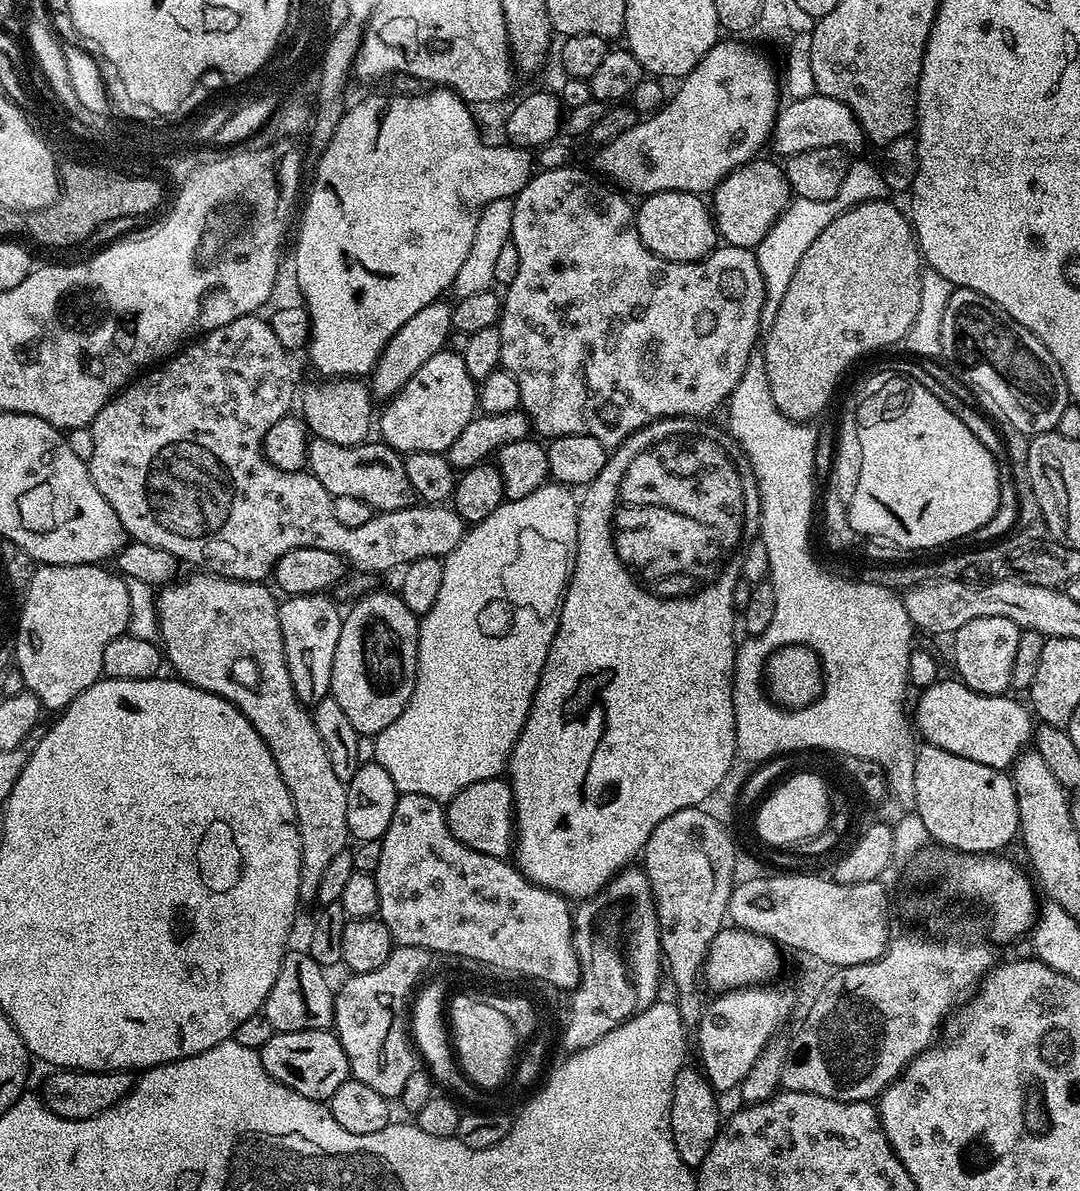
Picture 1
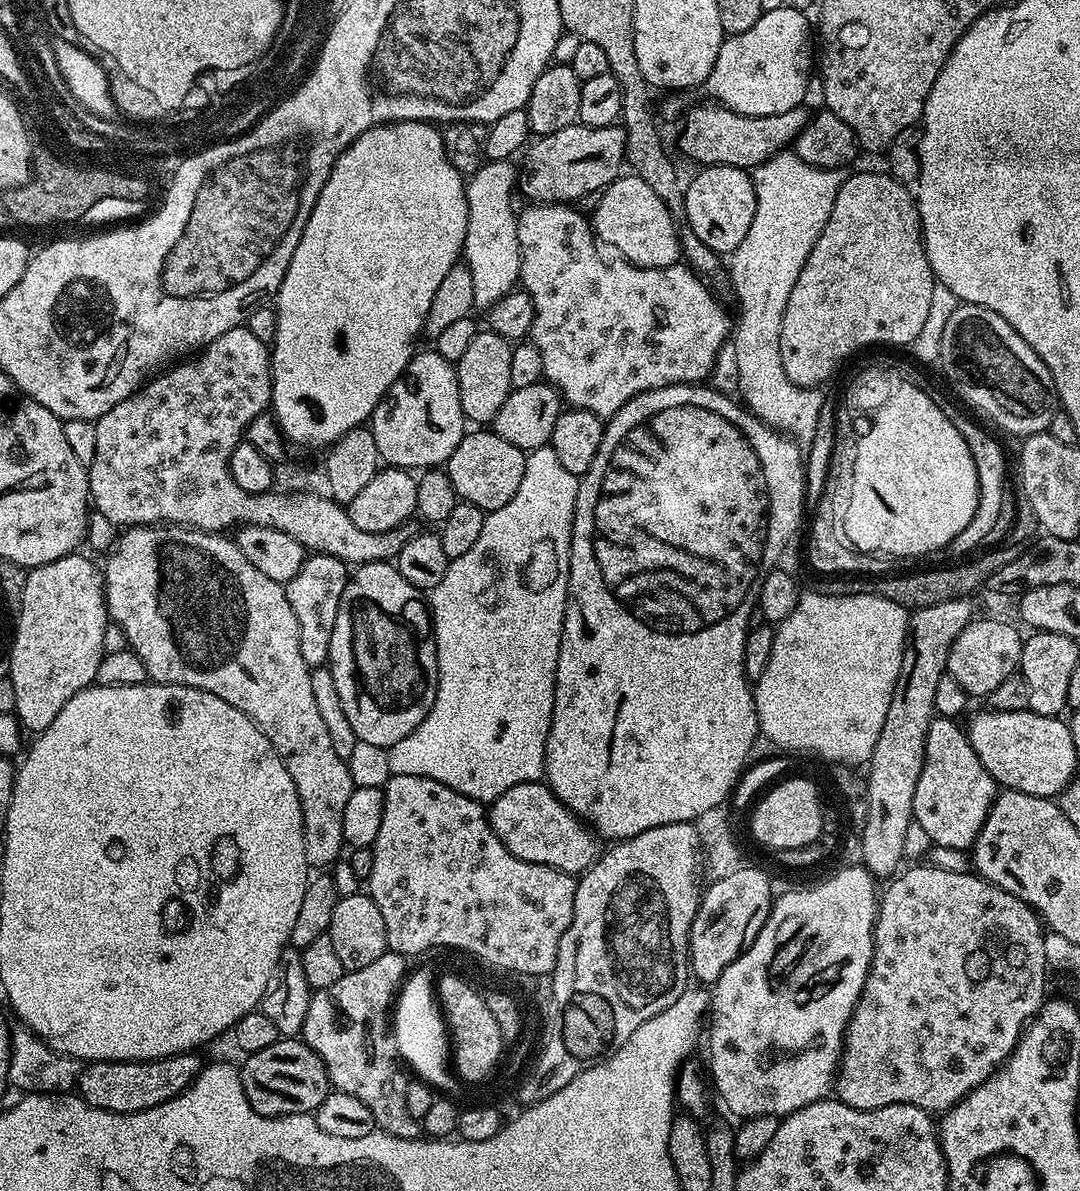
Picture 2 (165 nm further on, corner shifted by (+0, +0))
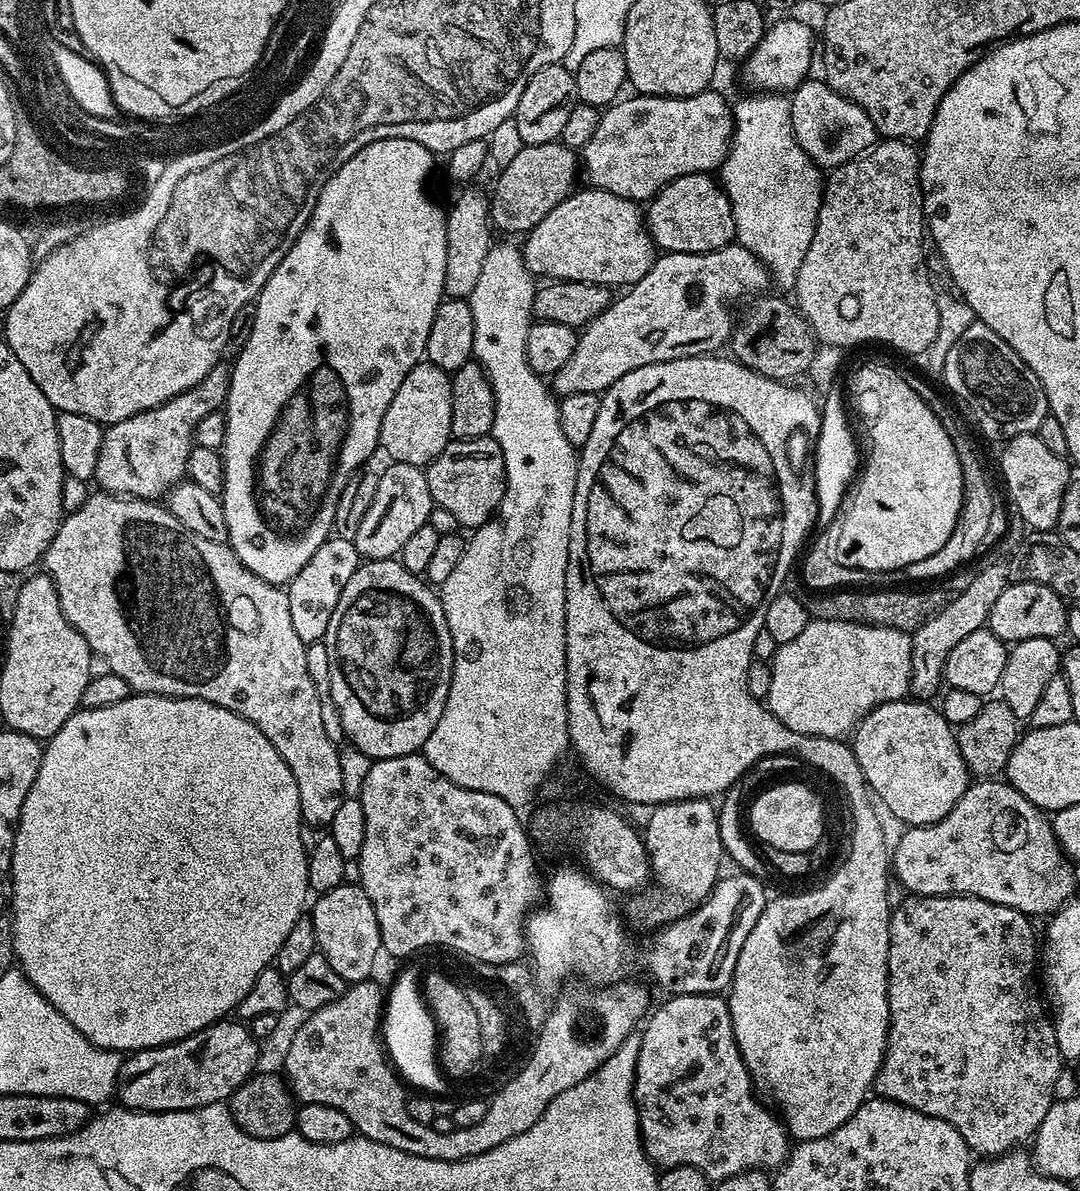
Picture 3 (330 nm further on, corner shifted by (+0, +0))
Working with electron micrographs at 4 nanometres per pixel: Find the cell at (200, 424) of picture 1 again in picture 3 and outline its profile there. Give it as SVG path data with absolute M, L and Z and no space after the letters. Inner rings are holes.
M224 362L218 363L212 367L210 374L206 374L206 378L202 378L202 382L198 382L198 386L194 386L142 414L134 414L122 422L107 425L102 438L102 450L98 454L95 483L100 483L97 485L103 491L111 492L113 496L159 501L169 488L185 479L190 450L194 447L196 427L204 415L223 409L224 400L228 396L229 375L229 365Z

